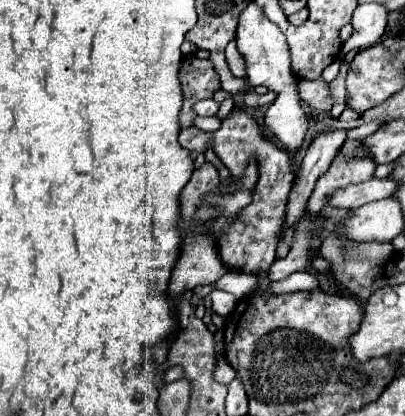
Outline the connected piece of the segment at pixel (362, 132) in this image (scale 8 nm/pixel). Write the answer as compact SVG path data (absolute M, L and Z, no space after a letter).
M368 123L368 125L362 125L362 127L356 127L356 129L350 129L348 131L348 139L366 139L372 131L377 131L380 125L378 123Z

